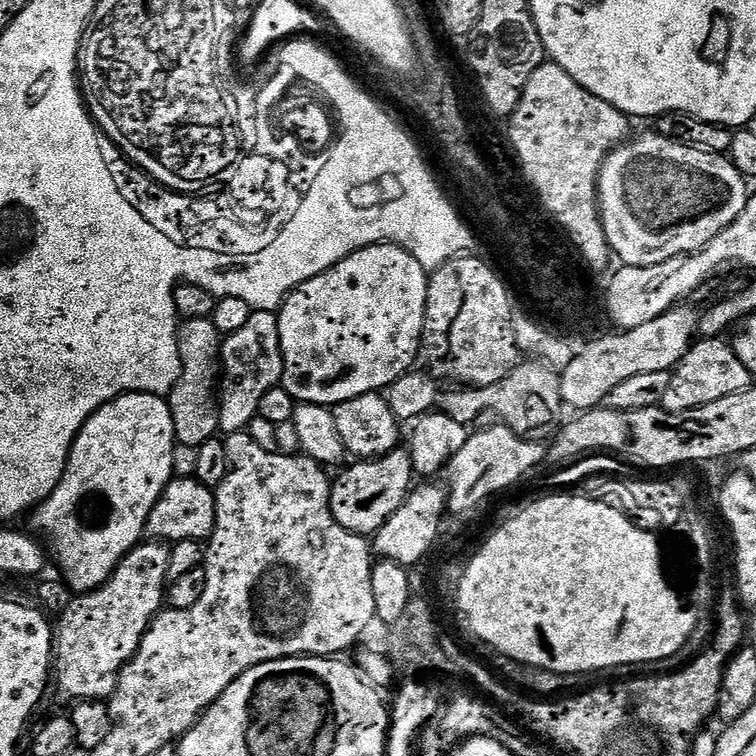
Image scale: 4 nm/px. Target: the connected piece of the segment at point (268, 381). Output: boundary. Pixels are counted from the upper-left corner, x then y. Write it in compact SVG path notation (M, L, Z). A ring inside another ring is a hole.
M254 310L250 314L246 326L242 326L242 330L223 337L220 345L220 362L222 365L222 391L218 396L220 401L220 432L231 434L245 431L249 427L248 423L260 416L260 407L266 394L271 388L277 387L284 378L279 315L276 312L257 312Z

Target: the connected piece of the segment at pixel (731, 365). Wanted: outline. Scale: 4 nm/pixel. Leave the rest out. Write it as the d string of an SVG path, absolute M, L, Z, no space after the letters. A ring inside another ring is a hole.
M700 338L688 349L688 353L681 358L672 372L670 390L666 390L666 398L663 407L667 412L685 412L694 410L698 406L706 406L712 402L718 402L720 398L730 398L732 394L745 392L746 389L753 387L754 378L742 362L738 362L738 354L732 349L731 343L724 338Z

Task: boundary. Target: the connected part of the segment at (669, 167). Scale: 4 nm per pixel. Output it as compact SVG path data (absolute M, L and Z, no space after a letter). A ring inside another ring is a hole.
M653 134L653 136L640 136L637 140L631 139L629 142L622 144L615 151L604 159L604 165L600 171L600 181L596 187L596 194L600 201L600 221L604 227L604 233L608 239L608 244L612 248L612 254L621 265L630 268L641 268L642 266L658 266L670 258L679 256L690 256L693 252L701 252L707 244L722 230L726 230L736 221L738 214L748 204L750 195L749 181L744 175L737 170L727 155L717 154L715 152L703 152L697 148L691 148L685 144L675 144L673 140L667 140L662 135Z

